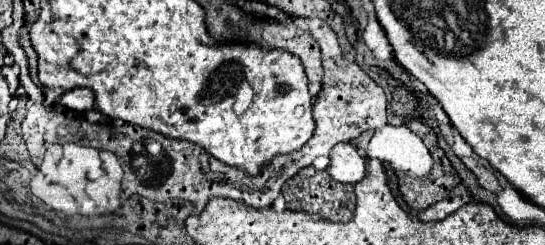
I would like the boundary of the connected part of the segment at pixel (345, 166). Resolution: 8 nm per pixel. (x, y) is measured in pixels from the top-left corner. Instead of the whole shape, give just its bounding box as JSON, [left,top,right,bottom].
[327,142,365,184]

